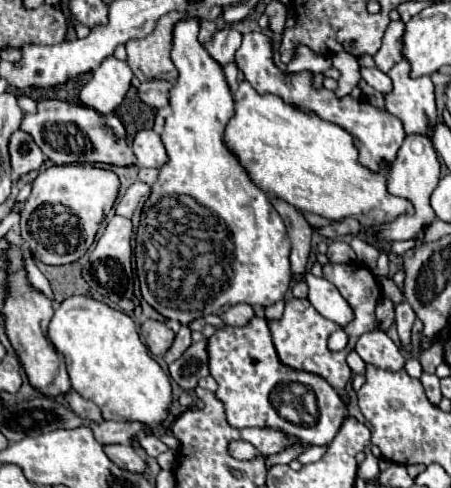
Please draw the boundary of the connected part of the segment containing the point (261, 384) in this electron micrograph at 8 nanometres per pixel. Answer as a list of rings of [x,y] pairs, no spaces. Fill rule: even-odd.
[[[253,316],[245,326],[221,326],[215,330],[213,336],[207,338],[207,354],[209,354],[209,374],[217,380],[217,398],[225,404],[227,420],[235,428],[247,426],[271,426],[279,428],[287,434],[293,434],[303,444],[329,444],[333,436],[339,432],[343,416],[347,408],[333,390],[327,380],[317,374],[291,370],[281,364],[271,332],[267,328],[265,318]],[[291,390],[293,392],[293,406],[301,416],[301,424],[293,424],[279,416],[273,406],[273,394]]]

